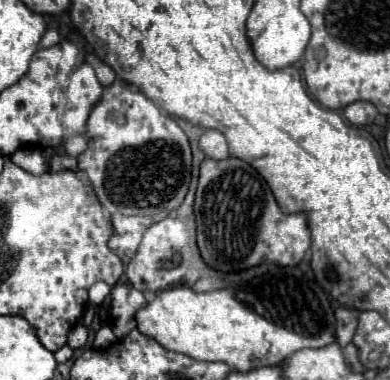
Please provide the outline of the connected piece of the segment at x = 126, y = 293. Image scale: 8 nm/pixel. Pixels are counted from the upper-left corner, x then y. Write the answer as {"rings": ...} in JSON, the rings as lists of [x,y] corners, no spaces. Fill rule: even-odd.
{"rings":[[[132,285],[112,287],[112,329],[118,339],[124,339],[134,327],[134,313],[146,305],[144,295]]]}

